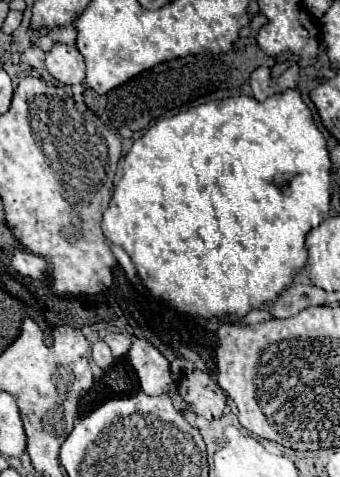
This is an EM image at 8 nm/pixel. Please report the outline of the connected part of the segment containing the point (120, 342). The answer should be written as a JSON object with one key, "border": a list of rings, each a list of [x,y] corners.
{"border":[[[111,332],[111,334],[107,334],[103,340],[105,340],[105,344],[111,348],[111,352],[113,352],[115,358],[121,358],[121,356],[125,356],[125,354],[129,352],[131,338],[125,336],[125,334],[115,334],[115,332]]]}

